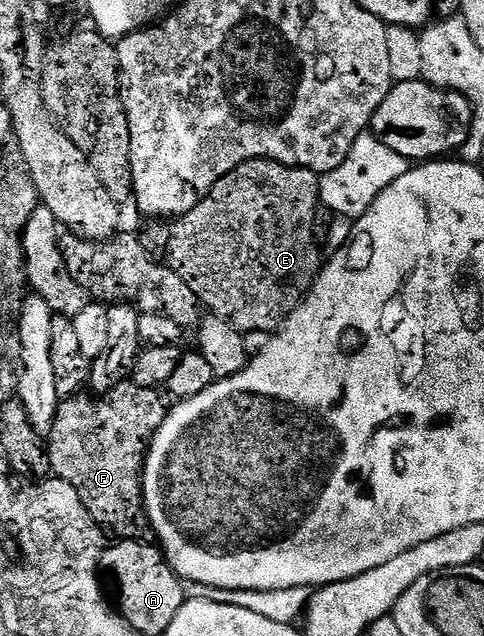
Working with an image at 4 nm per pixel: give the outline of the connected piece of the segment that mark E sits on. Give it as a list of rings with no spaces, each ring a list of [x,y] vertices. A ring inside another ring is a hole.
[[[245,161],[240,167],[228,171],[228,175],[224,175],[217,181],[212,187],[212,191],[208,191],[206,198],[200,203],[196,203],[196,207],[192,207],[192,211],[188,211],[173,222],[171,245],[168,247],[165,264],[169,265],[172,271],[176,271],[176,275],[180,275],[180,279],[184,279],[184,283],[188,283],[188,287],[192,287],[198,300],[213,316],[224,319],[239,333],[262,331],[273,334],[282,328],[282,324],[289,319],[295,307],[305,301],[306,294],[309,293],[311,287],[314,286],[315,279],[318,278],[318,270],[324,264],[320,237],[314,234],[314,224],[318,221],[318,209],[320,210],[319,180],[319,174],[312,172],[311,169],[301,169],[295,165],[281,165],[275,161]]]

